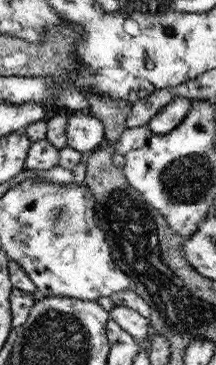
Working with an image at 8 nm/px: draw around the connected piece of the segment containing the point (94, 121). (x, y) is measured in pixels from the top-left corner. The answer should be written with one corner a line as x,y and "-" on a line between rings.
68,112
66,138
66,146
84,155
106,145
102,121
86,112

